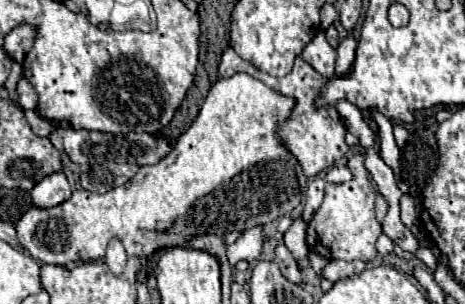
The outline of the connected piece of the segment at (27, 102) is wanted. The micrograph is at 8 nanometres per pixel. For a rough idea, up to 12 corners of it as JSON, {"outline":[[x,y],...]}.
{"outline":[[25,78],[17,84],[23,110],[37,108],[37,92]]}

